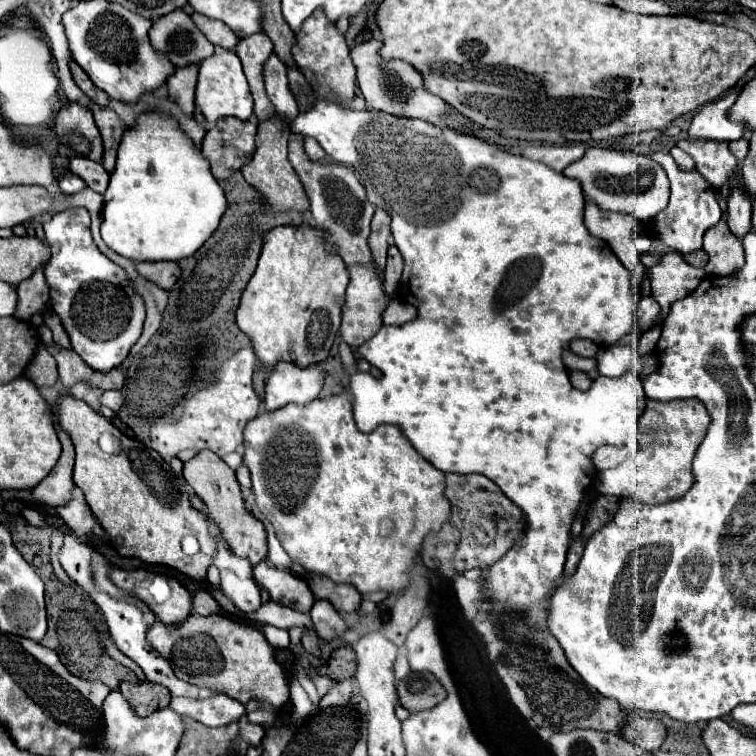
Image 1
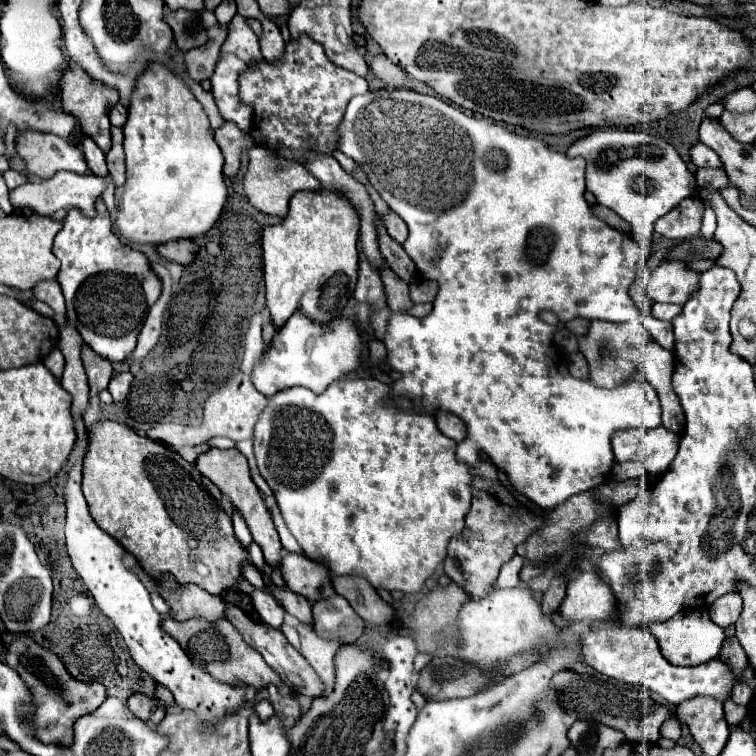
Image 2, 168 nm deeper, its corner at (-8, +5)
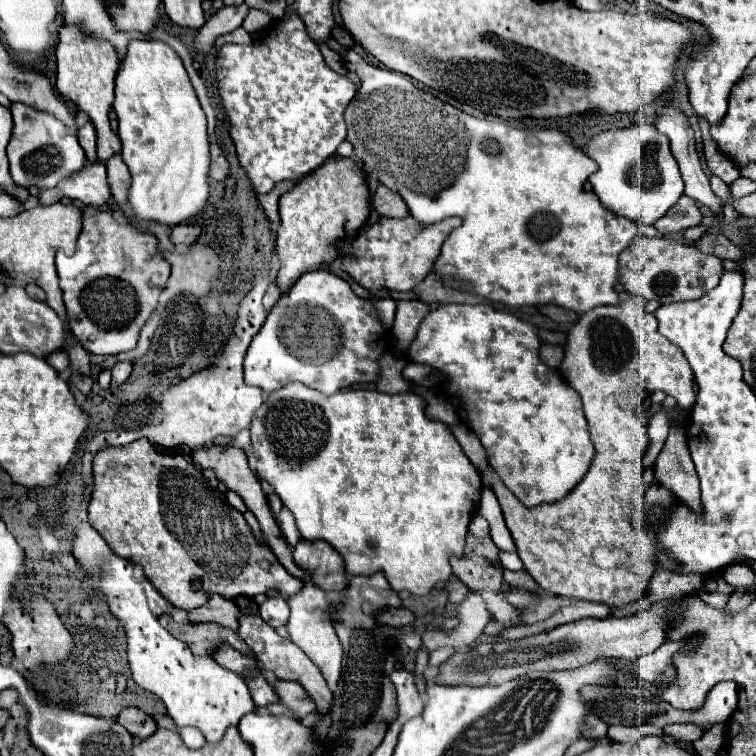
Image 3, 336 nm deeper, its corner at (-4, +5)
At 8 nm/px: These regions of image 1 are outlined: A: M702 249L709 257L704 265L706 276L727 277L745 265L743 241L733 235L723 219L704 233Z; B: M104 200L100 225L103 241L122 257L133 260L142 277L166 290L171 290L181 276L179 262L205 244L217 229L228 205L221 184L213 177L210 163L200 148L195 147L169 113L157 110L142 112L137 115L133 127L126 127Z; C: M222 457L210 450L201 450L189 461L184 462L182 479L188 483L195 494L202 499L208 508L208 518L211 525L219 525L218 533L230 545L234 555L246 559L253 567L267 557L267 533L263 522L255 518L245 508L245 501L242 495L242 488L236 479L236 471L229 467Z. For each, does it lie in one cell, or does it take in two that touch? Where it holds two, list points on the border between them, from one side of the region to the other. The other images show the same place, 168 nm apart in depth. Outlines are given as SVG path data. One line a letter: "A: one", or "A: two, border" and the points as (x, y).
A: one
B: two, border (178, 262), (175, 260), (143, 260), (135, 263)
C: one

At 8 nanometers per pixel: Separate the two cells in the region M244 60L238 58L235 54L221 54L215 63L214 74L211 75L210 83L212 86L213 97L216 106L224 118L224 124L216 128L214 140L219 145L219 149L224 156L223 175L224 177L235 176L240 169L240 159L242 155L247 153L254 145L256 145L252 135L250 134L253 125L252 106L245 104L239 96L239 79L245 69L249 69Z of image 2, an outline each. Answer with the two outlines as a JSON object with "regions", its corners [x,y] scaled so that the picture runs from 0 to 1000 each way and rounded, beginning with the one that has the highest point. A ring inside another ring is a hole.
{"regions":[[[[292,71],[278,103],[290,152],[296,160],[308,160],[323,175],[332,173],[335,147],[333,140],[324,138],[316,127],[316,104],[317,98],[329,89],[311,71]]],[[[296,160],[282,176],[283,185],[296,206],[295,231],[308,234],[316,228],[320,205],[339,189],[331,175],[323,175],[308,160]]]]}

